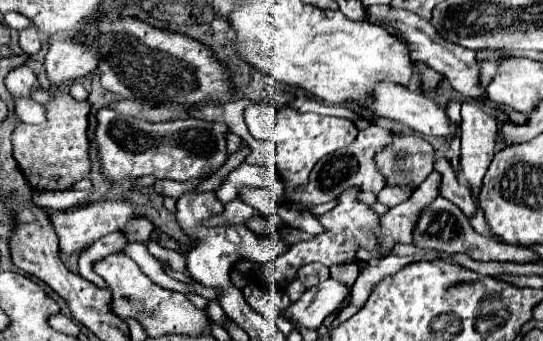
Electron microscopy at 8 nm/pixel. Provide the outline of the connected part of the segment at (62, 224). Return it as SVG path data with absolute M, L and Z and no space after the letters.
M97 201L93 205L87 207L79 207L75 211L63 213L63 215L55 215L51 221L55 225L55 231L59 235L59 249L63 253L75 253L81 251L85 247L89 247L93 241L97 241L99 237L107 235L107 233L115 233L115 231L123 231L125 223L133 217L133 207L129 203L119 203L119 201Z

